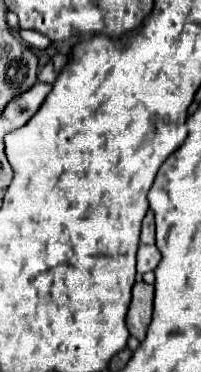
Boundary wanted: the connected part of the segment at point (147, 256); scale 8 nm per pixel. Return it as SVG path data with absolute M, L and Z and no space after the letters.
M141 244L137 250L137 274L145 274L153 270L159 262L159 250L155 246Z

